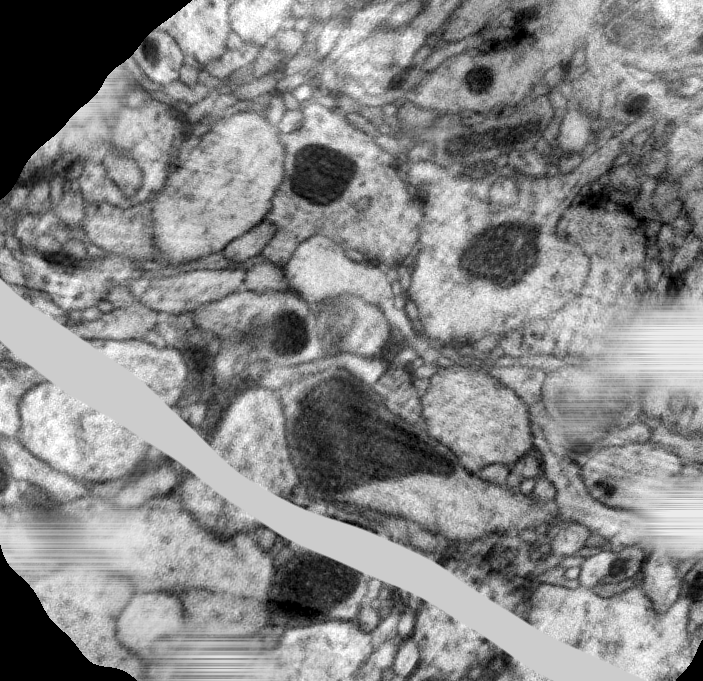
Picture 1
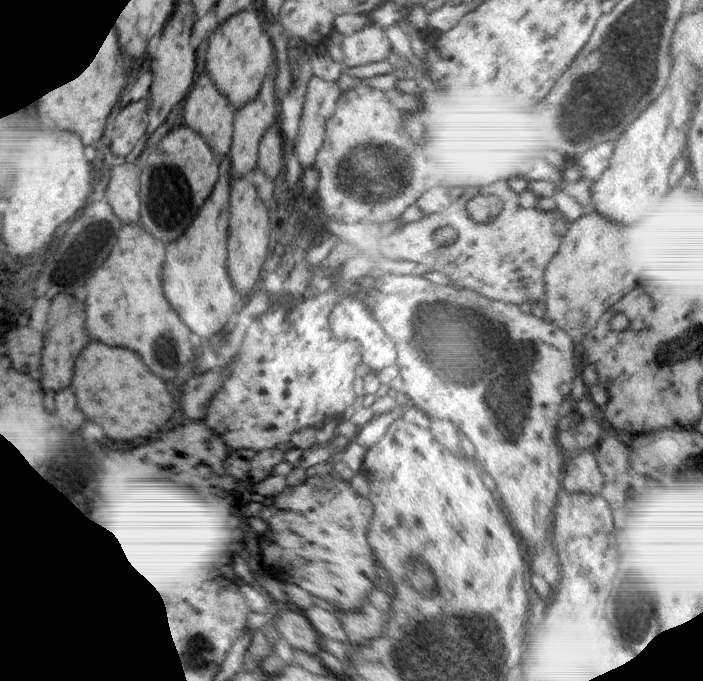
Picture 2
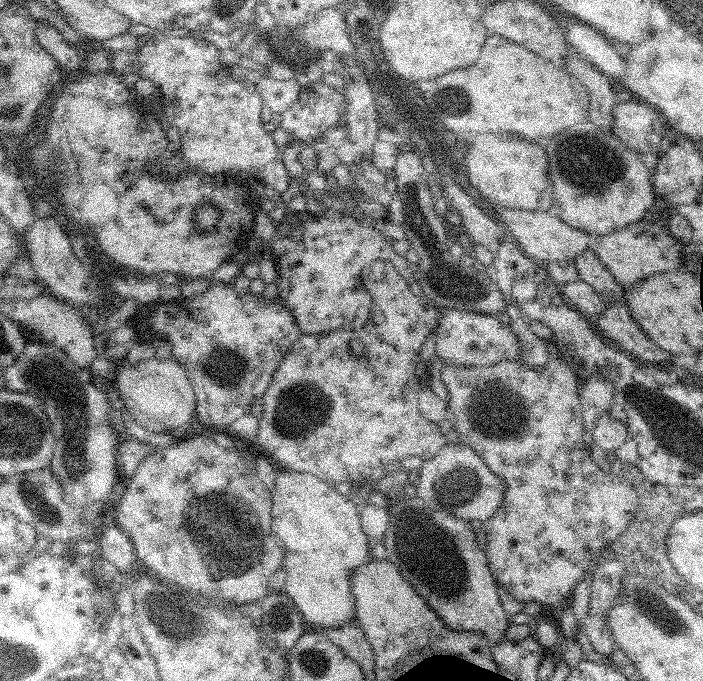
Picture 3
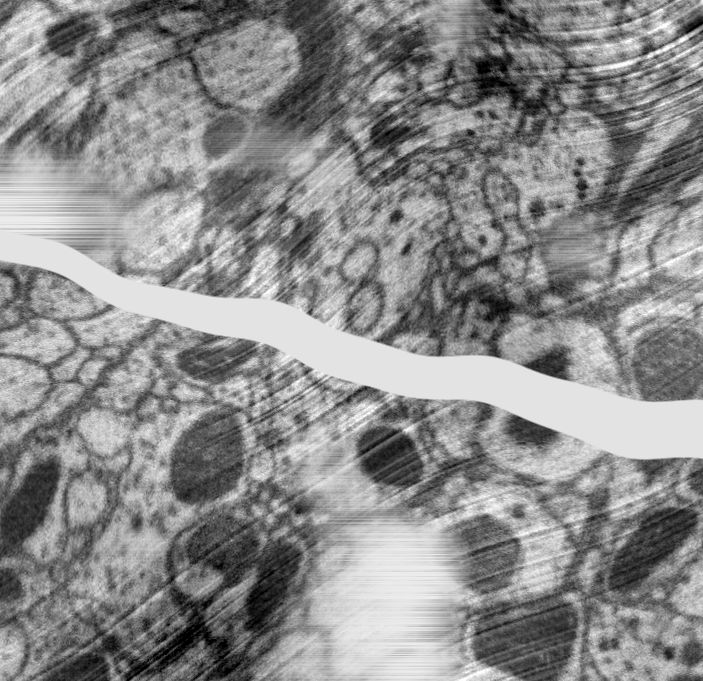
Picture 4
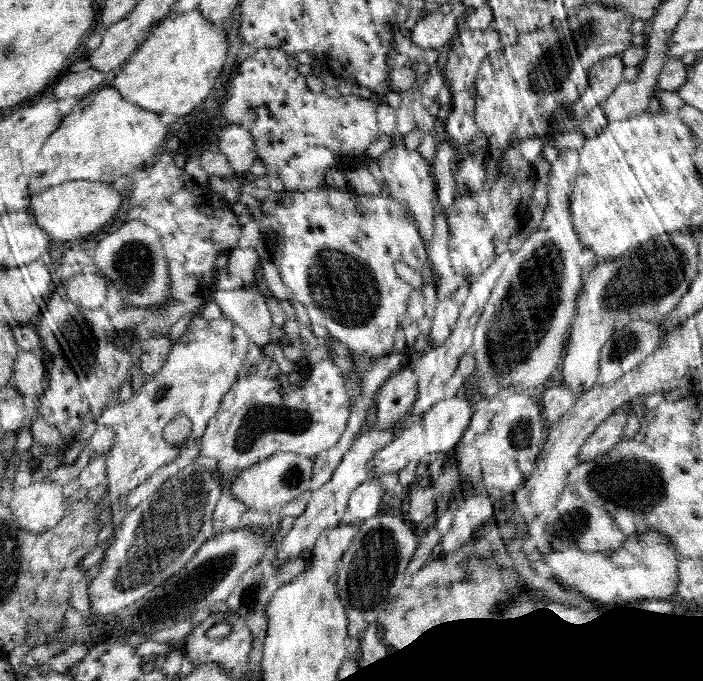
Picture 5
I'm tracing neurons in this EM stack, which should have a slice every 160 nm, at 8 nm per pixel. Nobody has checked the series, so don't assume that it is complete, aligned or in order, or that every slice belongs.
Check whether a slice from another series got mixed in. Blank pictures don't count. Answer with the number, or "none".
1

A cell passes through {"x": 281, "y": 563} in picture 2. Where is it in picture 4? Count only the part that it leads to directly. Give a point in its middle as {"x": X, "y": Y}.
{"x": 508, "y": 89}

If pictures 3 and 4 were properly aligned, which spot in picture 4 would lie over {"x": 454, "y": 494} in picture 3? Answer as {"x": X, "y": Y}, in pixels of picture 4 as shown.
{"x": 244, "y": 552}

